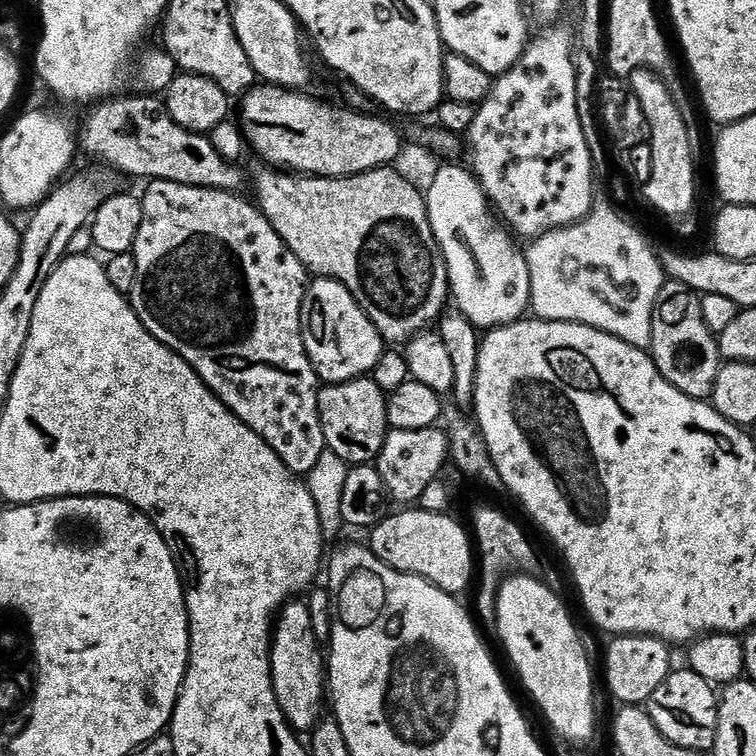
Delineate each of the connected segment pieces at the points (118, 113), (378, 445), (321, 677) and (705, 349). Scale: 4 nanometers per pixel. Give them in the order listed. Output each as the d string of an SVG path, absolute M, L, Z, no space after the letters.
M139 94L140 96L124 96L109 98L97 103L91 109L92 113L84 120L84 129L79 129L78 144L92 156L105 160L109 169L115 170L125 177L145 176L145 181L169 180L186 186L199 188L213 188L223 192L239 193L244 184L244 176L232 164L224 161L224 156L211 144L207 135L190 132L178 126L174 118L170 118L163 99L152 94Z
M372 378L324 384L318 398L320 421L327 451L338 454L349 466L372 464L379 456L389 427L386 418L388 397Z
M293 598L280 609L272 630L272 681L274 694L278 698L278 706L282 710L285 720L300 734L311 733L312 729L320 723L322 713L320 710L326 706L326 656L320 652L320 644L316 641L316 624L312 621L312 612L304 605L305 601Z
M665 281L652 315L648 350L656 369L676 389L695 400L711 397L722 357L715 333L705 324L703 303L697 293L676 281Z

